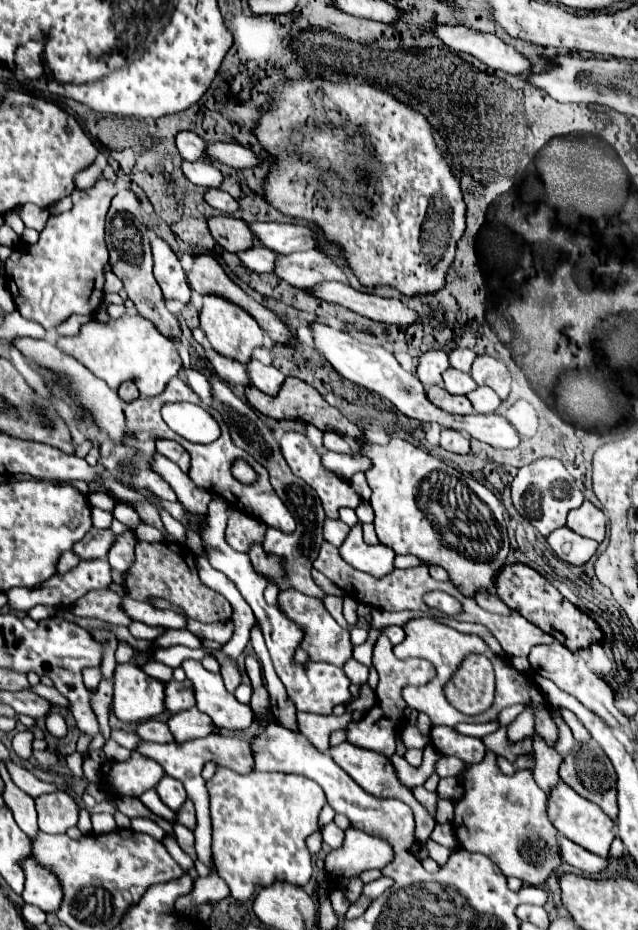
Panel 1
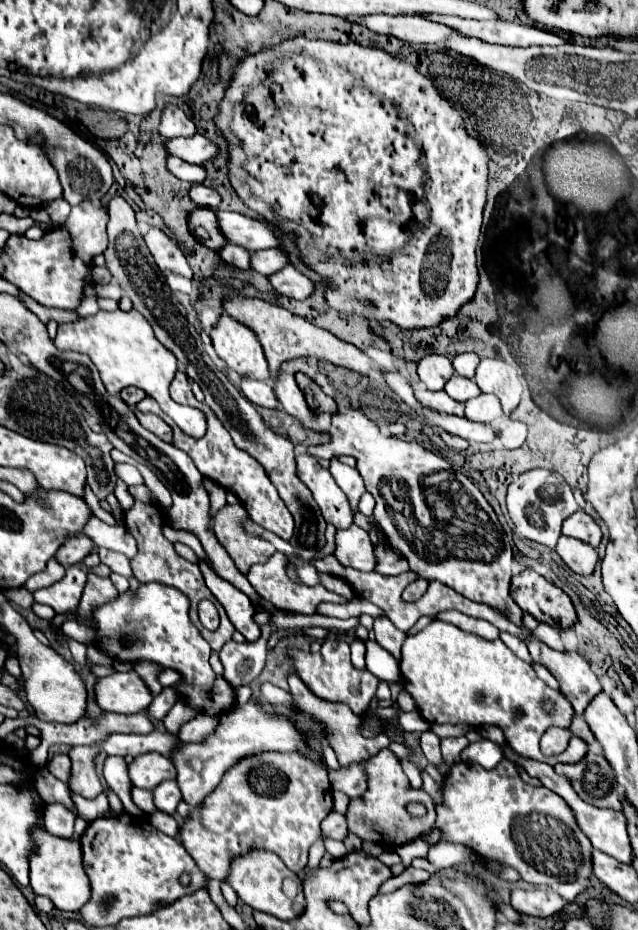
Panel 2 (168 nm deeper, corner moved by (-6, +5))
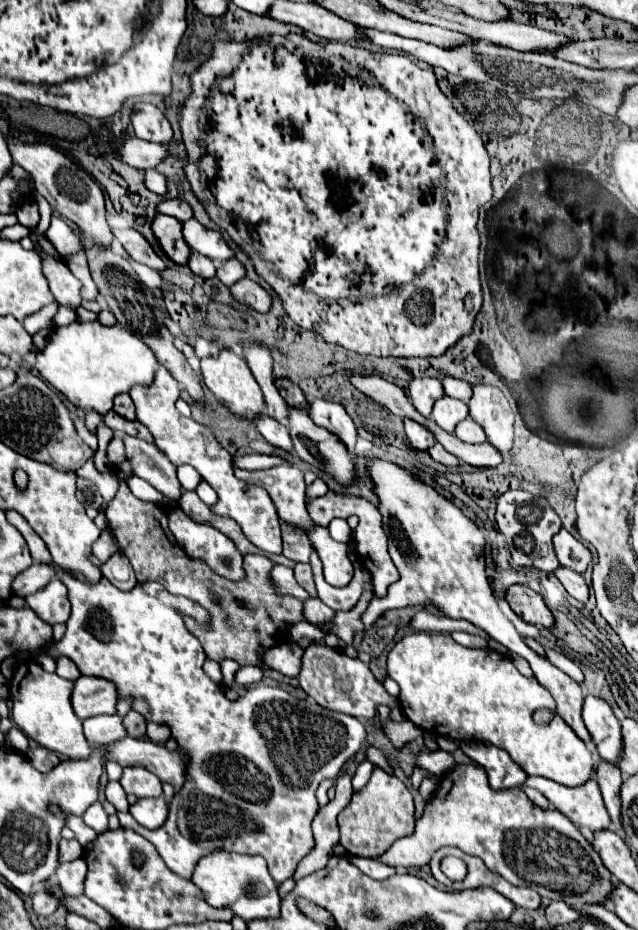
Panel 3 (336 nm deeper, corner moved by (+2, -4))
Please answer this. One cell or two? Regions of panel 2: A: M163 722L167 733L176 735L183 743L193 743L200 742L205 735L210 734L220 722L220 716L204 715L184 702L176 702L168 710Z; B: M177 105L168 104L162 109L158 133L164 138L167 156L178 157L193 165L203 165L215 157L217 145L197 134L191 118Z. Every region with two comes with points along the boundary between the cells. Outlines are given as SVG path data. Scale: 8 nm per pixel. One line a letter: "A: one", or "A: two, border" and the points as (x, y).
A: two, border (200, 714), (196, 714), (184, 723), (178, 729), (176, 735)
B: two, border (197, 134), (180, 136), (164, 138)

